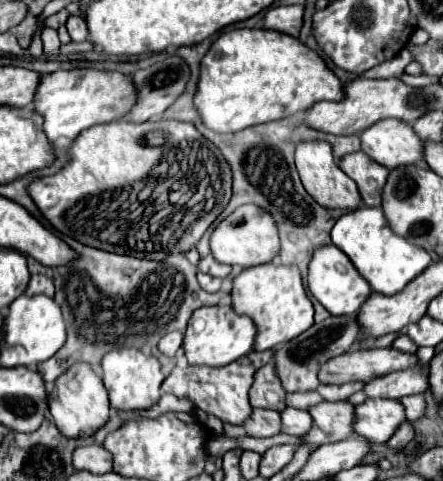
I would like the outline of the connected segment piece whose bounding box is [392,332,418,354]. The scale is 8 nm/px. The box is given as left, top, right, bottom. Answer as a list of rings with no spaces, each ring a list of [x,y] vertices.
[[[400,332],[399,336],[395,339],[392,346],[400,351],[416,354],[418,346],[406,335]]]

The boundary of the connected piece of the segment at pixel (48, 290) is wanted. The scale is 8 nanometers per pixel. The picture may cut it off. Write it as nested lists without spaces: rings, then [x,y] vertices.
[[[32,275],[30,277],[30,283],[28,283],[28,289],[26,289],[30,295],[48,295],[52,297],[54,295],[54,283],[50,277],[44,277],[44,275]]]

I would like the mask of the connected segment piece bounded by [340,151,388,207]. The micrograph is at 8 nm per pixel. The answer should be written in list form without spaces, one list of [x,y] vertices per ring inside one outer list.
[[[356,151],[344,155],[340,161],[340,169],[358,185],[364,205],[380,207],[382,203],[382,189],[388,179],[388,169],[372,161],[366,153]]]

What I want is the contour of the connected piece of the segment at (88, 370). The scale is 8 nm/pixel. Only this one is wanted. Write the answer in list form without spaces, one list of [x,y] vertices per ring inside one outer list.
[[[72,365],[64,375],[56,379],[56,387],[52,395],[48,397],[50,413],[58,425],[60,431],[66,433],[66,437],[90,437],[94,435],[110,415],[110,401],[108,391],[102,383],[102,379],[94,373],[92,365]]]

